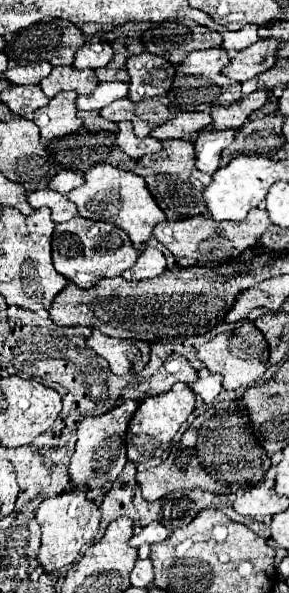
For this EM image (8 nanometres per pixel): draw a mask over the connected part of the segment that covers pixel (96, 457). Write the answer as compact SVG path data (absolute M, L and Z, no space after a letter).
M126 399L114 409L110 409L108 413L98 415L98 417L86 417L78 425L78 443L70 459L70 465L68 465L68 473L70 473L72 485L88 485L88 497L92 497L92 501L96 501L98 505L102 503L104 495L108 493L114 479L122 473L128 461L126 431L128 431L128 423L132 415L136 413L136 409L138 409L138 401Z

